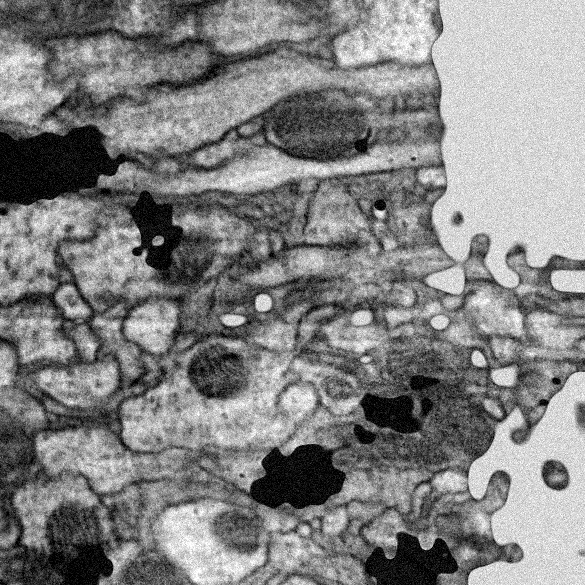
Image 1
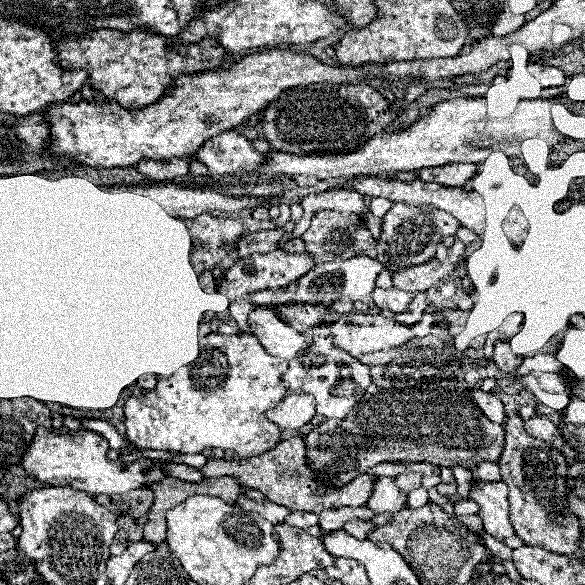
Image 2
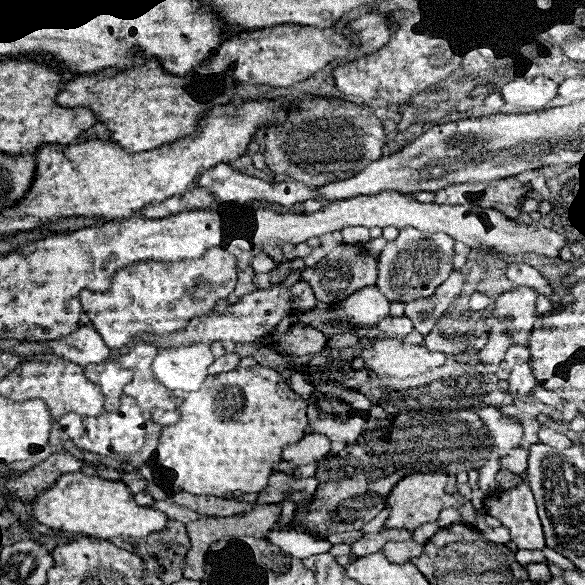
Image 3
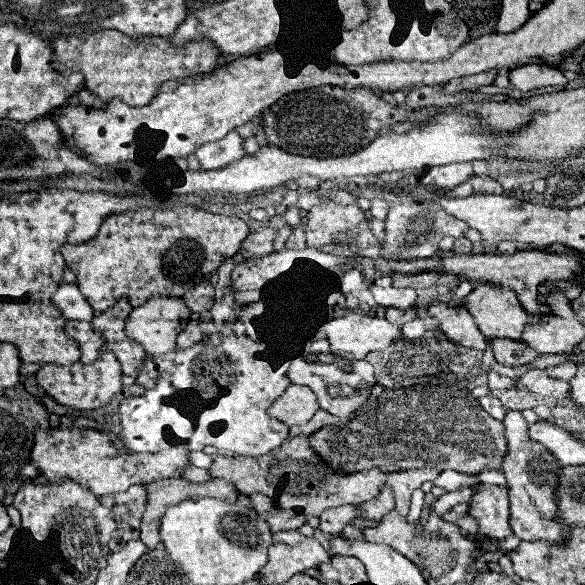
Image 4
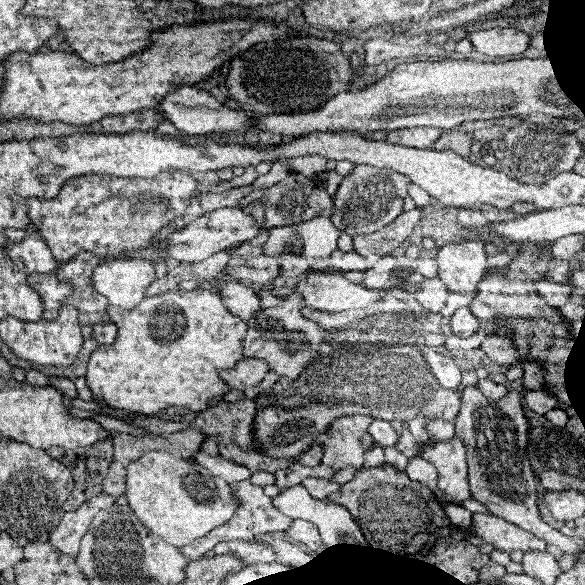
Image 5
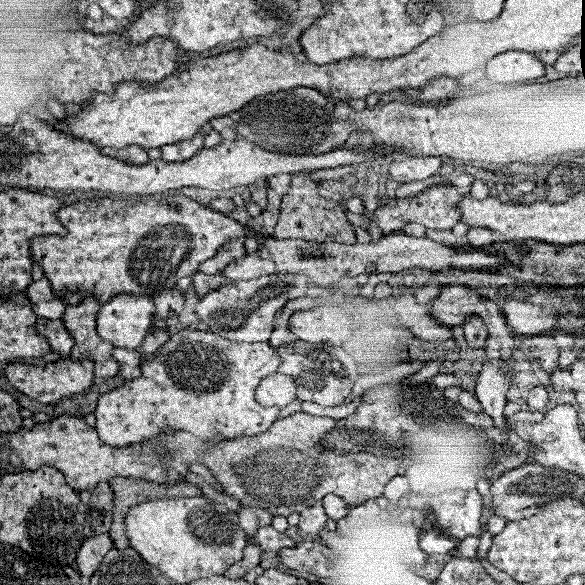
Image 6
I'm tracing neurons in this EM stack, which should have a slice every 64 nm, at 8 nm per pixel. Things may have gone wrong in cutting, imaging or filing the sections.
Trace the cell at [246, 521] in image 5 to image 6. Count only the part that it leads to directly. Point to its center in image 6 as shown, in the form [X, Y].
[271, 541]

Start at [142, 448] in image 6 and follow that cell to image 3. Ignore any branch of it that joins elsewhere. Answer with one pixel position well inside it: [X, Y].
[84, 506]

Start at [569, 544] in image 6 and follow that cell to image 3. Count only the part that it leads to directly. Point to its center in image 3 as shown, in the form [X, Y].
[578, 582]

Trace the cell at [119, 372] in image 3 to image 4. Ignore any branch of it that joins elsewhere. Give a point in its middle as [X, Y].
[90, 342]

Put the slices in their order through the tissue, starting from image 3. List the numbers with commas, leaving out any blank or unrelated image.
3, 5, 2, 4, 1, 6

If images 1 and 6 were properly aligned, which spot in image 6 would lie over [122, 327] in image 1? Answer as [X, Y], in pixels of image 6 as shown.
[97, 323]

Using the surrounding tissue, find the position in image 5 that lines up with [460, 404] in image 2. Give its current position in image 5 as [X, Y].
[417, 367]

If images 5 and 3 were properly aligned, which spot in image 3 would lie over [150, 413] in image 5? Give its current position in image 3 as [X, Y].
[218, 495]

